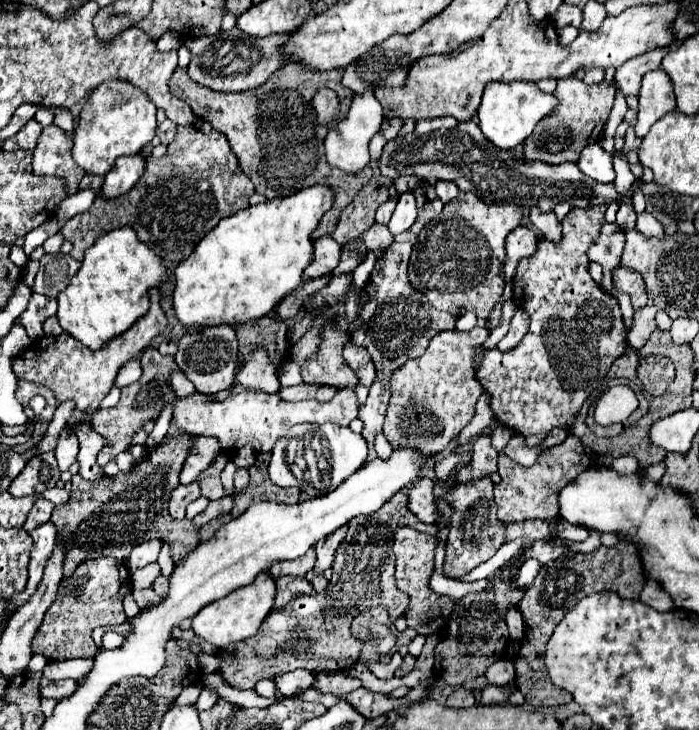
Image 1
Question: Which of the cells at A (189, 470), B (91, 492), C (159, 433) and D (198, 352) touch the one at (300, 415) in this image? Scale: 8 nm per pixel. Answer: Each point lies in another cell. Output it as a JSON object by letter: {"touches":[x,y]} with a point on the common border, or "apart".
{"A":{"touches":[213,437]},"B":{"touches":[180,431]},"C":{"touches":[172,414]},"D":{"touches":[204,393]}}

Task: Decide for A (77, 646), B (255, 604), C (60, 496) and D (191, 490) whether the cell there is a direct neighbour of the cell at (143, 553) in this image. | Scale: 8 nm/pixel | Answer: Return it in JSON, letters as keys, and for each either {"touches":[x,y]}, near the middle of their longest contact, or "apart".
{"A":{"touches":[126,567]},"B":"apart","C":"apart","D":"apart"}

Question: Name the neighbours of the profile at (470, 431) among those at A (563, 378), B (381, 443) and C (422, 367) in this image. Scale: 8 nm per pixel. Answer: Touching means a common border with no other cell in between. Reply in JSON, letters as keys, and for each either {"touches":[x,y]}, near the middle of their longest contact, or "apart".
{"A":{"touches":[489,403]},"B":"apart","C":{"touches":[473,414]}}

